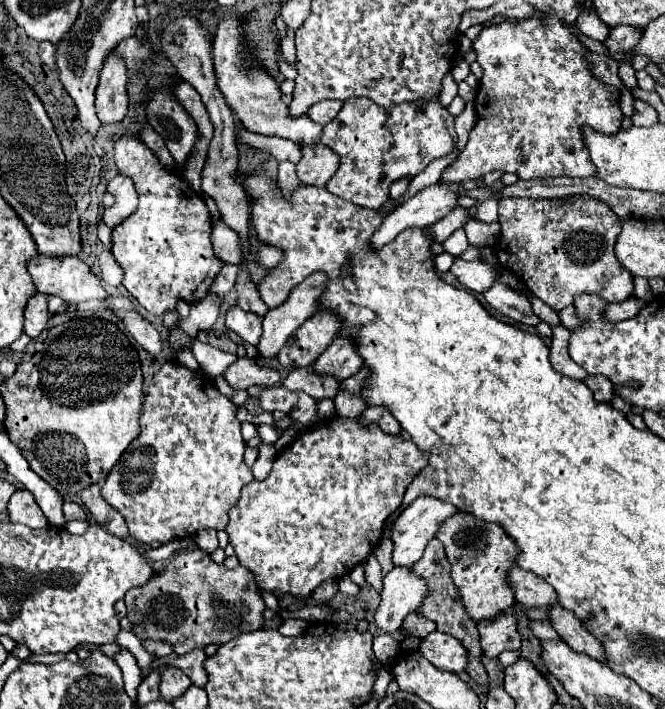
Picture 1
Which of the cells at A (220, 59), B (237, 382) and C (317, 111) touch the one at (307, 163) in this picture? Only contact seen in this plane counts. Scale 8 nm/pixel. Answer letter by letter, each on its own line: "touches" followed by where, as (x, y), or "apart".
A: touches (311, 145)
B: apart
C: apart

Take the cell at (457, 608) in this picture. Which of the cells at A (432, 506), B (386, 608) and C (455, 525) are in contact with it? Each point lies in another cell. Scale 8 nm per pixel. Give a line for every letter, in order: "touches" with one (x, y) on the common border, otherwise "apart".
A: touches (423, 551)
B: touches (426, 583)
C: touches (462, 600)

